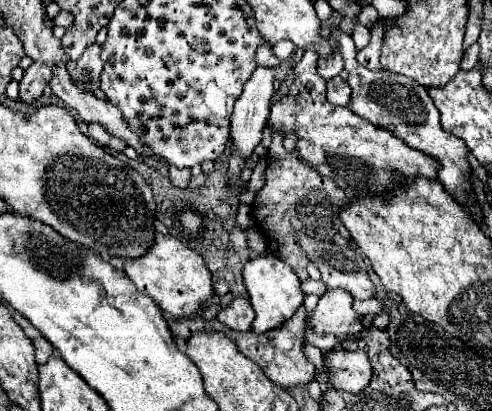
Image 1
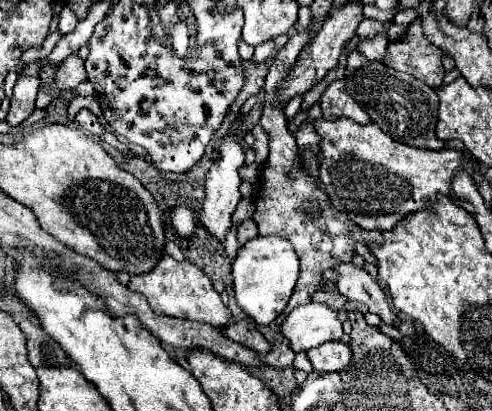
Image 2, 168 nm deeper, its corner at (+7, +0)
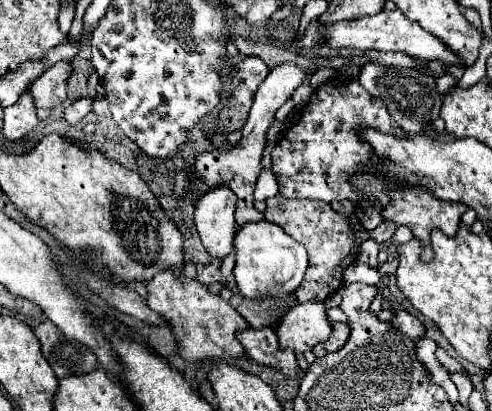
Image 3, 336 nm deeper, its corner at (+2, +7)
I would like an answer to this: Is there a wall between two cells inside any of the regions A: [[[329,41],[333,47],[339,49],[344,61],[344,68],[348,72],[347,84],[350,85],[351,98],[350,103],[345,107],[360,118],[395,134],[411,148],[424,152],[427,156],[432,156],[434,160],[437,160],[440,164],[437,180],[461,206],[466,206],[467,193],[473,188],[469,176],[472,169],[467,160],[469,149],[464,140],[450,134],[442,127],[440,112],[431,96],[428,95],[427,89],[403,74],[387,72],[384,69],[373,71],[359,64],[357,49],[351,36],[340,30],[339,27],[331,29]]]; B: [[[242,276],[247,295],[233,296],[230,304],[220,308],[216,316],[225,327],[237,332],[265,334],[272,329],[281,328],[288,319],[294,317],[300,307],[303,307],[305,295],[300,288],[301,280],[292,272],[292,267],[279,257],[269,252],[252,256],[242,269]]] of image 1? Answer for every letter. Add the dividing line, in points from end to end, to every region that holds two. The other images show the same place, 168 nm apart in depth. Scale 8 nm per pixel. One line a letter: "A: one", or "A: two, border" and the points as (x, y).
A: one
B: two, border (247, 295), (249, 304), (254, 312), (250, 325), (251, 330)

